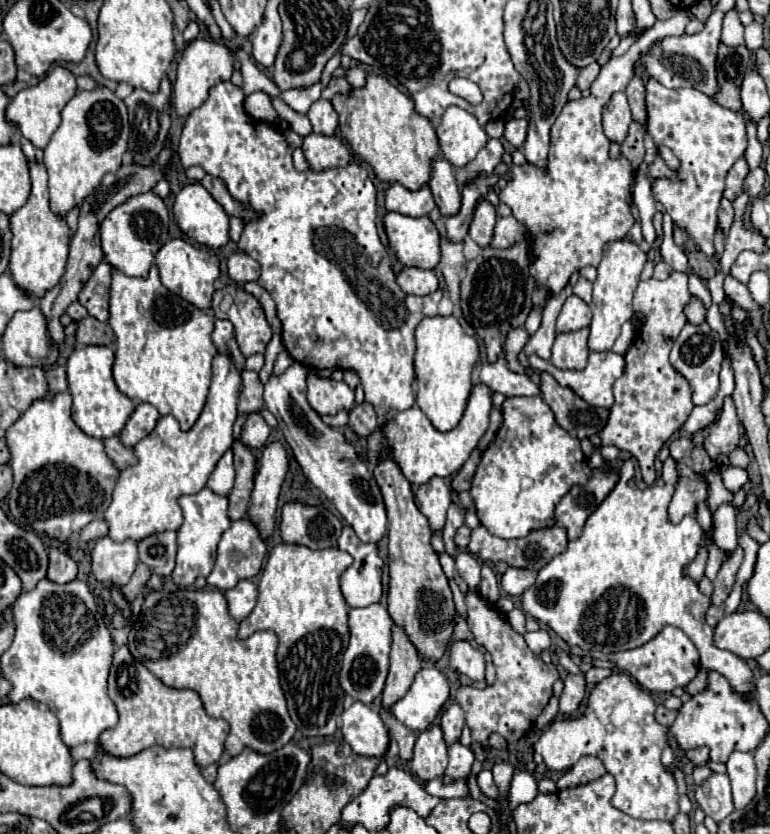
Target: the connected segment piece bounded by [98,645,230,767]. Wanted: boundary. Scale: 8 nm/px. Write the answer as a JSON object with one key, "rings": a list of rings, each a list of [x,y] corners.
{"rings":[[[124,645],[114,651],[108,695],[118,709],[120,721],[114,729],[104,731],[98,737],[98,745],[106,755],[132,757],[144,749],[160,745],[164,749],[190,747],[200,767],[208,767],[222,757],[224,741],[230,729],[228,723],[224,719],[210,717],[194,691],[166,687],[142,663],[138,663]]]}

